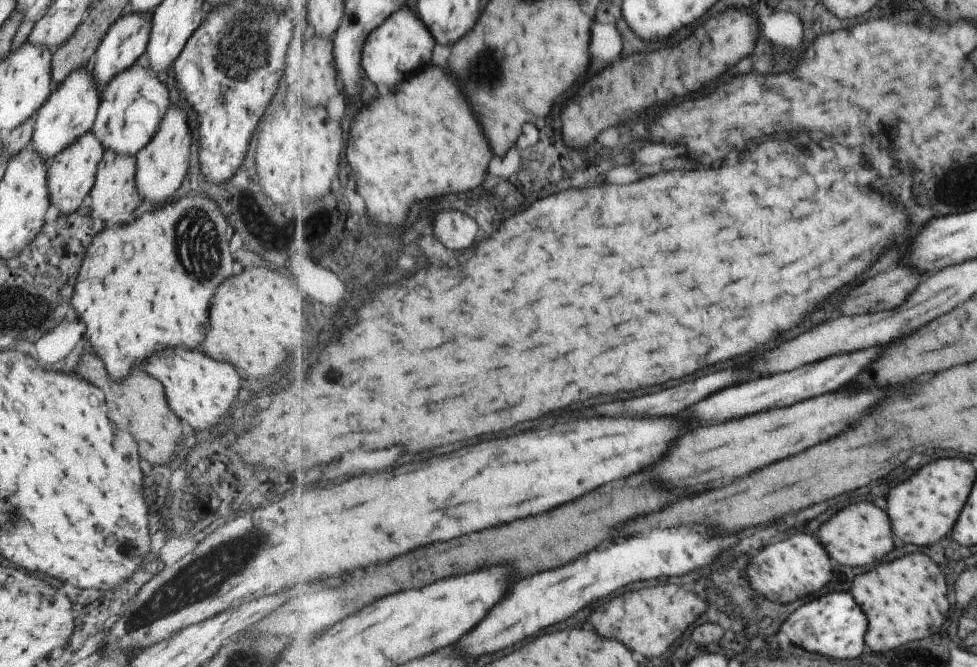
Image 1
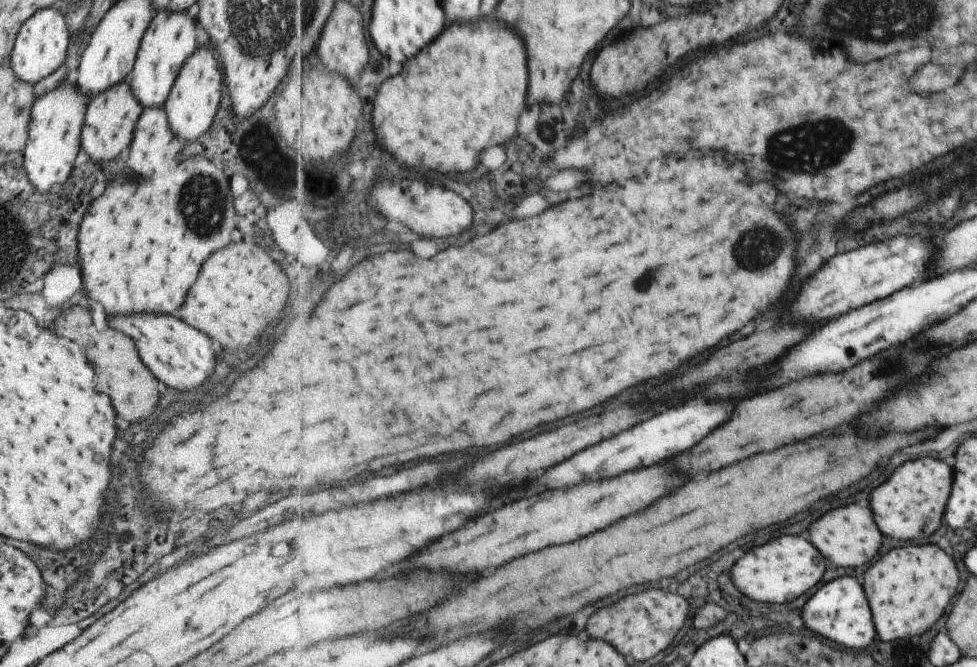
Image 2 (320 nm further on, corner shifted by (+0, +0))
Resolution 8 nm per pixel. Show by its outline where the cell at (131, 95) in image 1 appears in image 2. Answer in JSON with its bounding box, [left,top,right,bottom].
[127,10,199,107]

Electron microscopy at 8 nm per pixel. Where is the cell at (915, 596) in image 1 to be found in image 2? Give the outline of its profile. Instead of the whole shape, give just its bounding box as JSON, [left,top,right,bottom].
[865,544,959,640]

